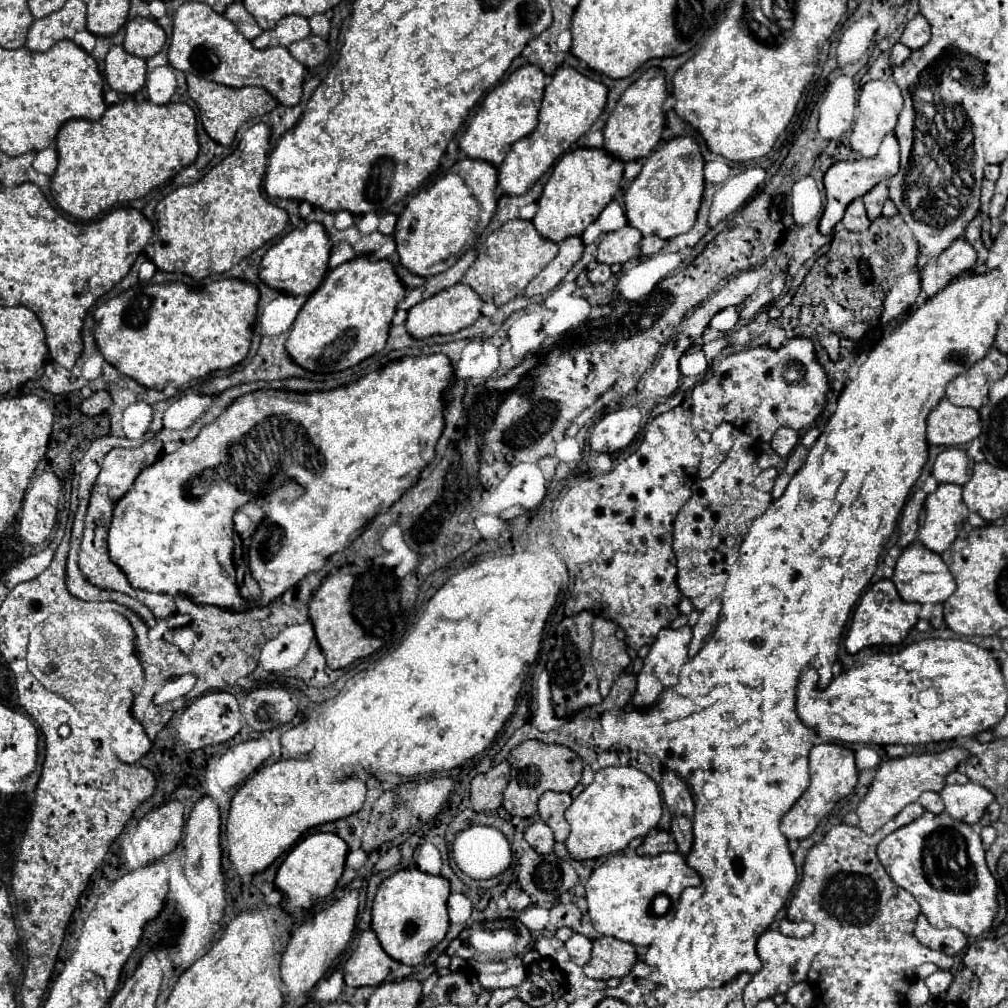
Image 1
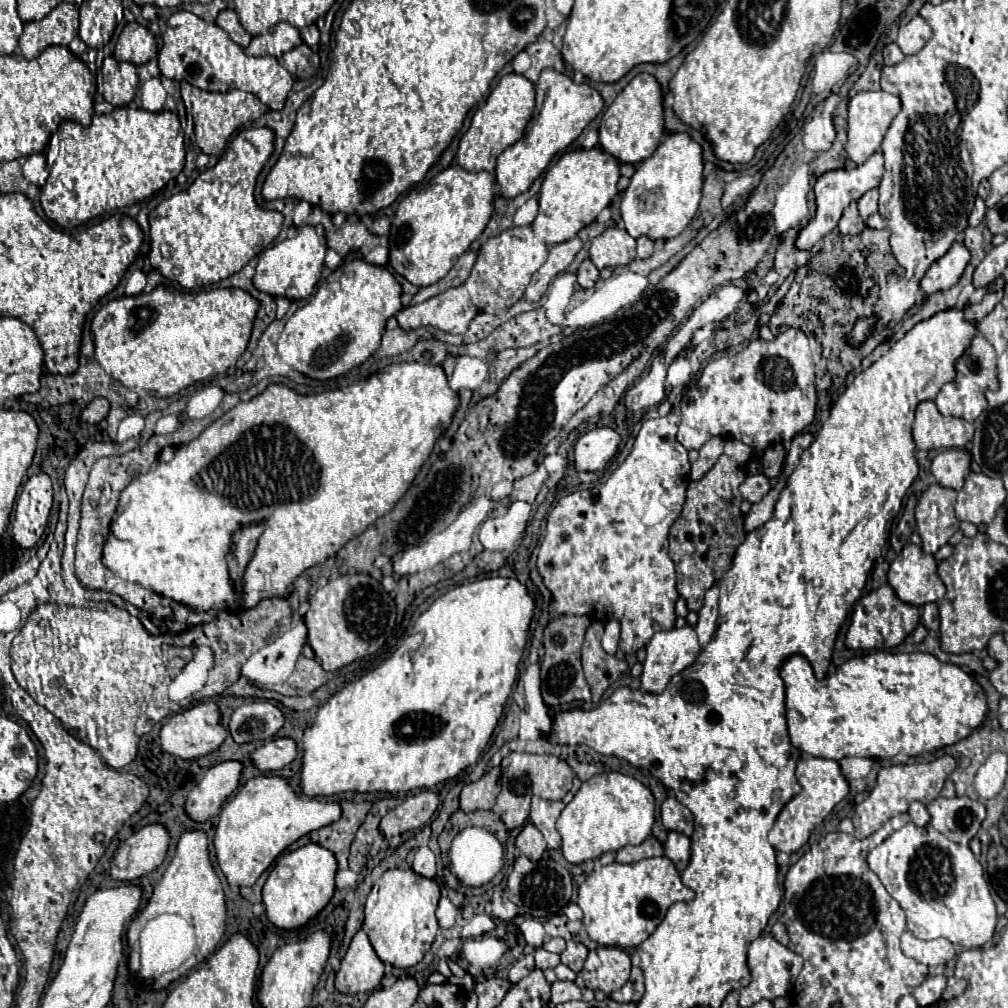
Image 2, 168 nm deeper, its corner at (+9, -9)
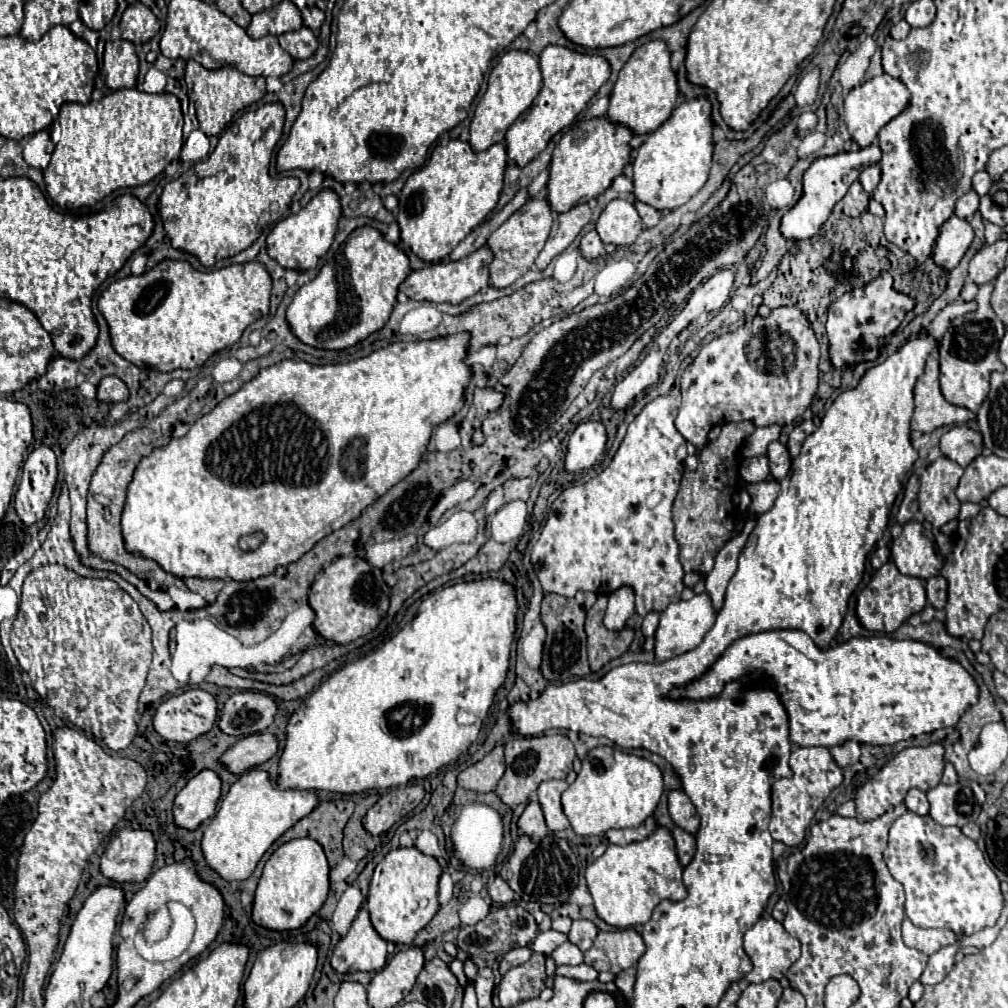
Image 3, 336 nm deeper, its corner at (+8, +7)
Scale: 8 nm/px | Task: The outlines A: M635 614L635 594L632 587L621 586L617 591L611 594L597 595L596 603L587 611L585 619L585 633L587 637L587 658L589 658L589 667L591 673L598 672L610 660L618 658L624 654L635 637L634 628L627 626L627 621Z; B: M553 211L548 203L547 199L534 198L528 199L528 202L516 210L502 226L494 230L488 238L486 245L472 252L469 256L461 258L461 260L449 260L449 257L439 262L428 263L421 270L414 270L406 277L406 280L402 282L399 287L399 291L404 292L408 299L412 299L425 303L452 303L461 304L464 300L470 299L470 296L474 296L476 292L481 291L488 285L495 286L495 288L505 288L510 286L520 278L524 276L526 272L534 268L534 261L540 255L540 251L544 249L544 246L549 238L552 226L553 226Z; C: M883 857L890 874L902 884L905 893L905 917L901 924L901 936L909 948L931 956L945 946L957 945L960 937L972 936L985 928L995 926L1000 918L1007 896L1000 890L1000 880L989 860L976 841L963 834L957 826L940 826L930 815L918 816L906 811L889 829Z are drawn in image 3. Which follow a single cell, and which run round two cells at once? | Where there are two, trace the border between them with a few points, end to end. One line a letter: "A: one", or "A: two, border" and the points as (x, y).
A: two, border (609, 595), (606, 600), (602, 622), (609, 629), (615, 630), (627, 626)
B: two, border (487, 244), (493, 255), (488, 266), (489, 284)
C: two, border (905, 917), (920, 927), (943, 927), (960, 936)

